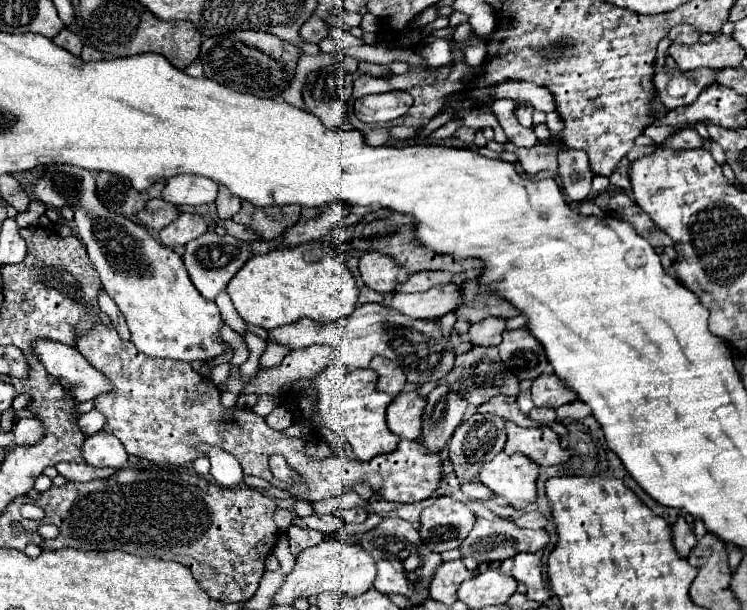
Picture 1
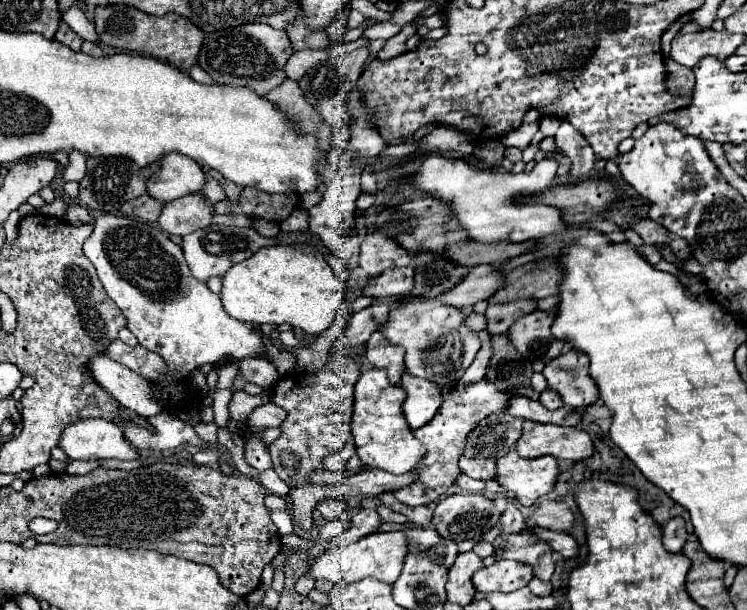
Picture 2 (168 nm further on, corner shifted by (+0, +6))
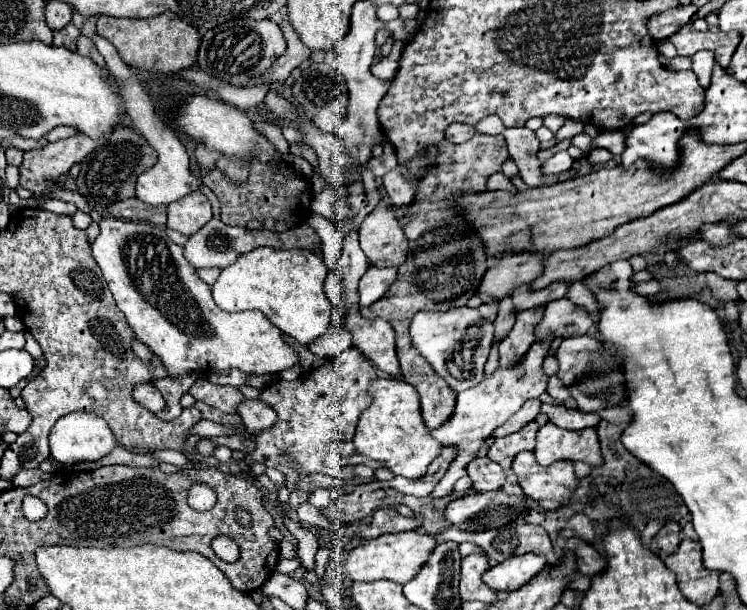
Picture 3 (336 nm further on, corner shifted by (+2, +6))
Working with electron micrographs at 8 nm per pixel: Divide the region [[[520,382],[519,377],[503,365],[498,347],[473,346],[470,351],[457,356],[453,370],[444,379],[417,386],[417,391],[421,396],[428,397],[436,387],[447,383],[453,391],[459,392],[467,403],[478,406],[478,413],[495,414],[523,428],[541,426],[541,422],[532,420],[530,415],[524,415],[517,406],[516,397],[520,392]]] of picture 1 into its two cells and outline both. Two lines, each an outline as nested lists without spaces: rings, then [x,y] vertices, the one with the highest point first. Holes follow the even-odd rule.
[[[473,346],[470,351],[457,356],[453,370],[444,379],[436,383],[427,382],[417,386],[417,391],[421,396],[428,397],[428,394],[436,387],[447,383],[449,387],[453,388],[453,391],[459,392],[467,403],[480,407],[494,396],[518,397],[520,382],[519,377],[503,365],[498,347]]]
[[[494,396],[489,402],[481,404],[477,408],[478,413],[489,413],[500,416],[505,421],[512,422],[523,428],[541,426],[541,422],[536,422],[530,418],[530,415],[524,415],[520,407],[517,406],[516,397],[512,396]]]

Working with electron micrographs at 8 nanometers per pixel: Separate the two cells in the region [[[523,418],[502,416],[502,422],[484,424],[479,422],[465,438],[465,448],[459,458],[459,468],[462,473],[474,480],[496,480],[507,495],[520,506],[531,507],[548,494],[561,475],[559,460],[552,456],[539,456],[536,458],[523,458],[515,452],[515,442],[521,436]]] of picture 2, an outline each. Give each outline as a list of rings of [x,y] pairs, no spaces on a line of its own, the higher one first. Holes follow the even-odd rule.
[[[502,416],[502,422],[484,424],[479,422],[465,438],[465,448],[459,458],[462,473],[474,480],[495,478],[497,458],[515,447],[521,436],[523,418]]]
[[[512,448],[497,458],[496,480],[520,506],[531,507],[548,494],[561,475],[559,460],[552,456],[523,458]]]

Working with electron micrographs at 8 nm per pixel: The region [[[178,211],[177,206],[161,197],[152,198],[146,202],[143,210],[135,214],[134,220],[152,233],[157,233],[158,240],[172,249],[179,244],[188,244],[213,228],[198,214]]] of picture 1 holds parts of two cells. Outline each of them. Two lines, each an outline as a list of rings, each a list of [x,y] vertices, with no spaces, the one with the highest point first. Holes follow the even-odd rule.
[[[161,197],[152,198],[146,202],[143,210],[135,214],[134,220],[152,233],[157,233],[177,220],[178,211],[177,206],[173,206]]]
[[[181,212],[178,213],[177,220],[157,232],[157,238],[163,245],[173,249],[179,244],[188,244],[190,240],[198,238],[211,228],[213,228],[212,224],[202,216]]]

